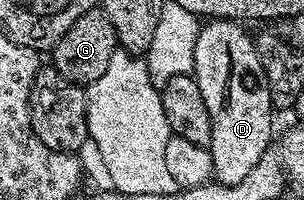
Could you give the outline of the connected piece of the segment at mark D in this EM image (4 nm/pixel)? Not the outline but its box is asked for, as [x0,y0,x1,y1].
[191,17,275,183]

